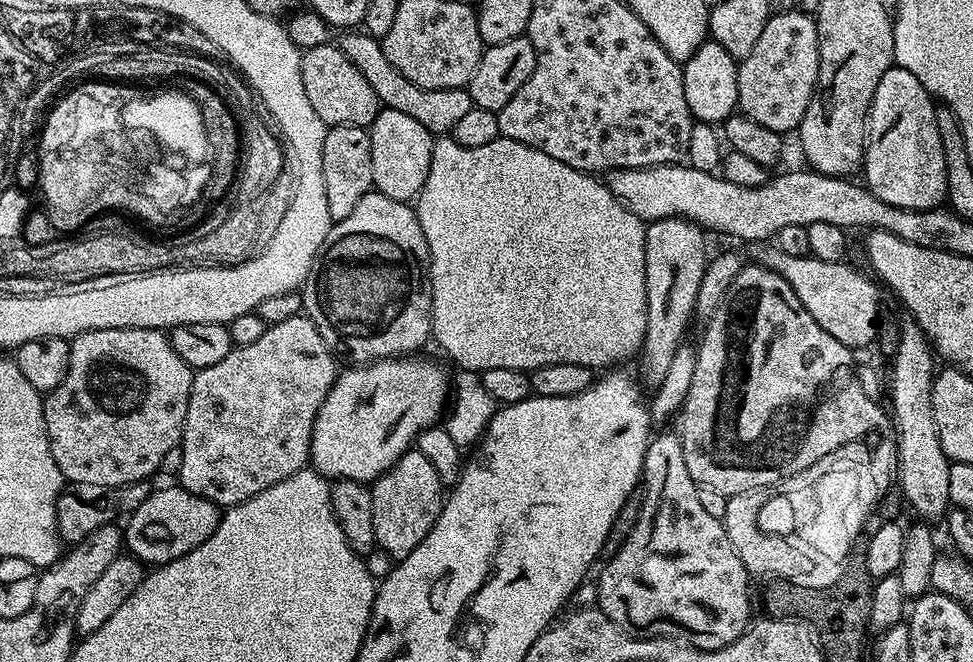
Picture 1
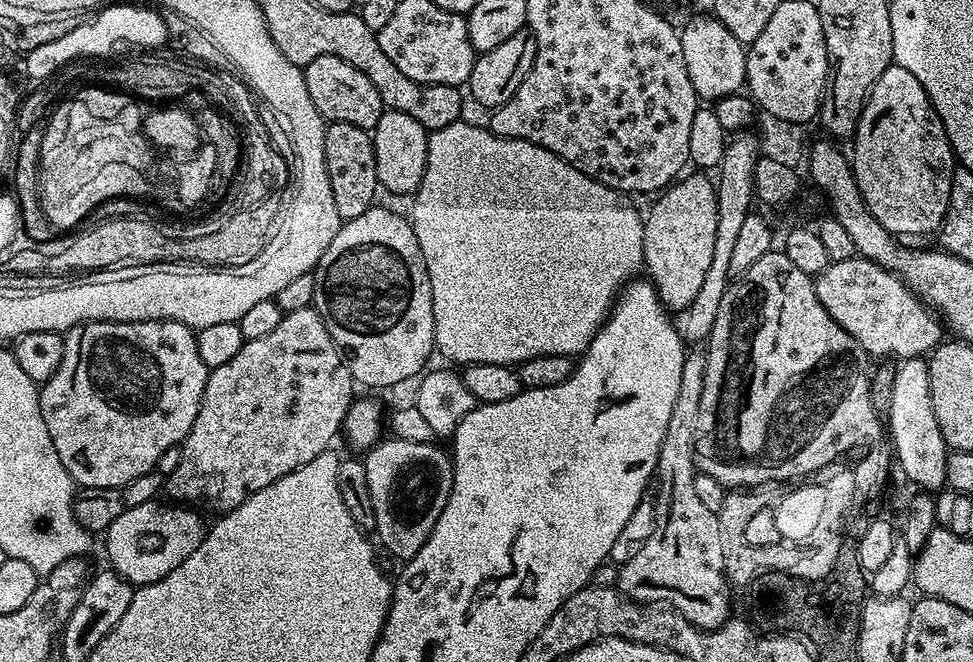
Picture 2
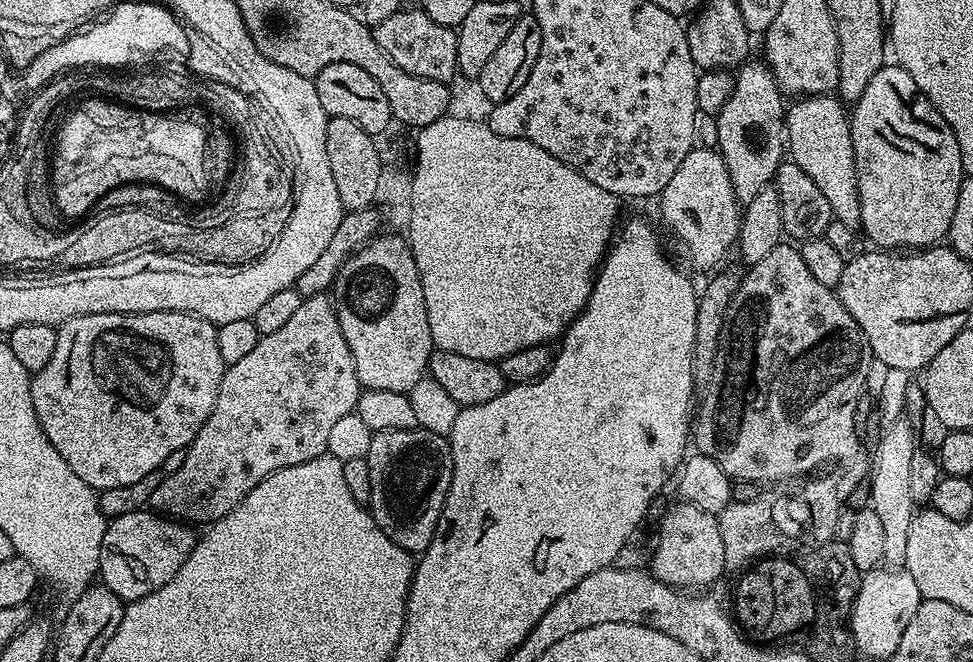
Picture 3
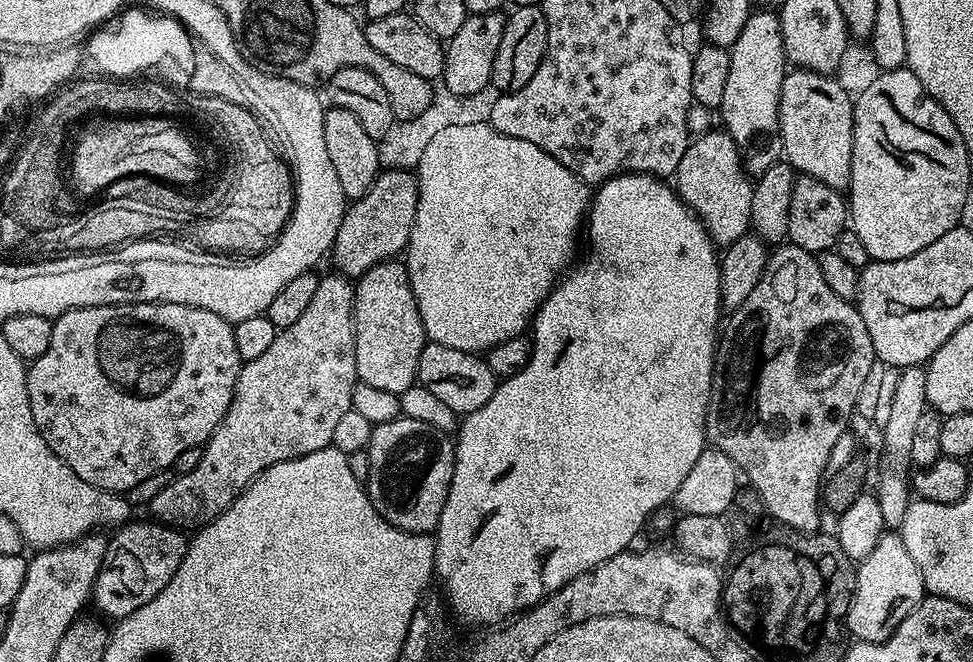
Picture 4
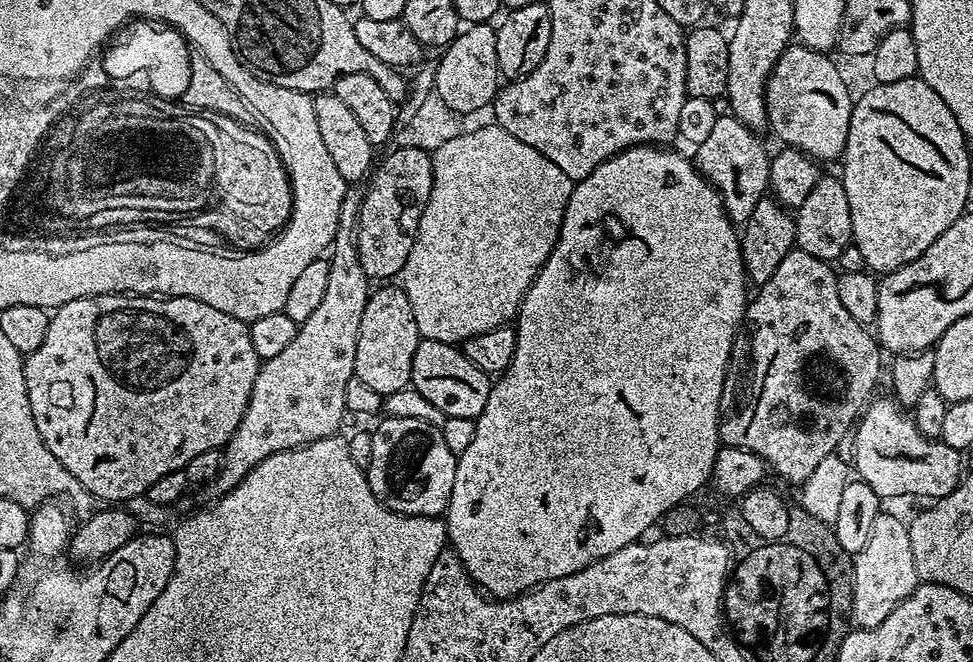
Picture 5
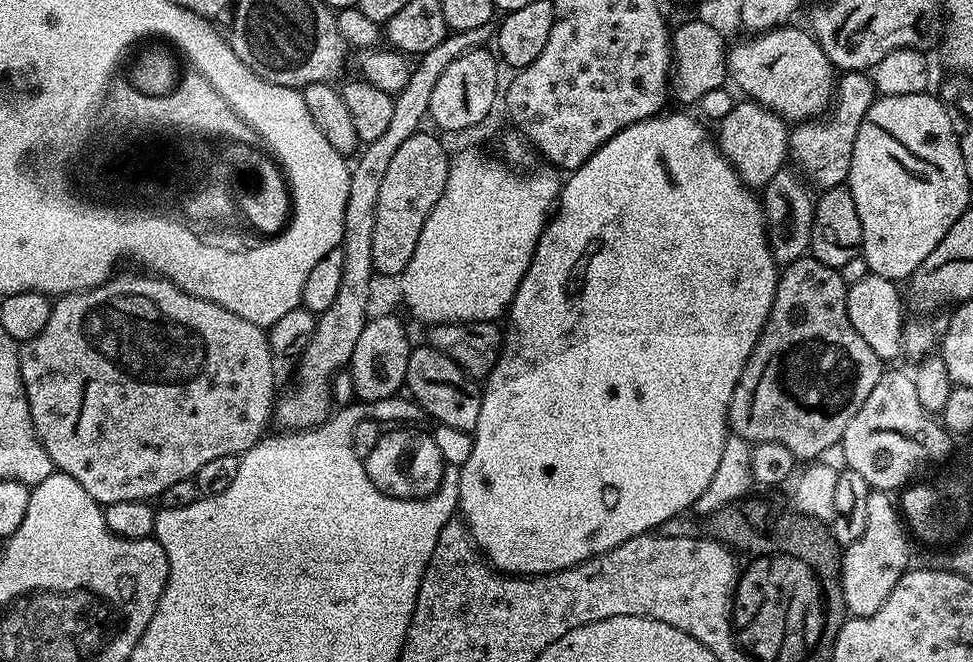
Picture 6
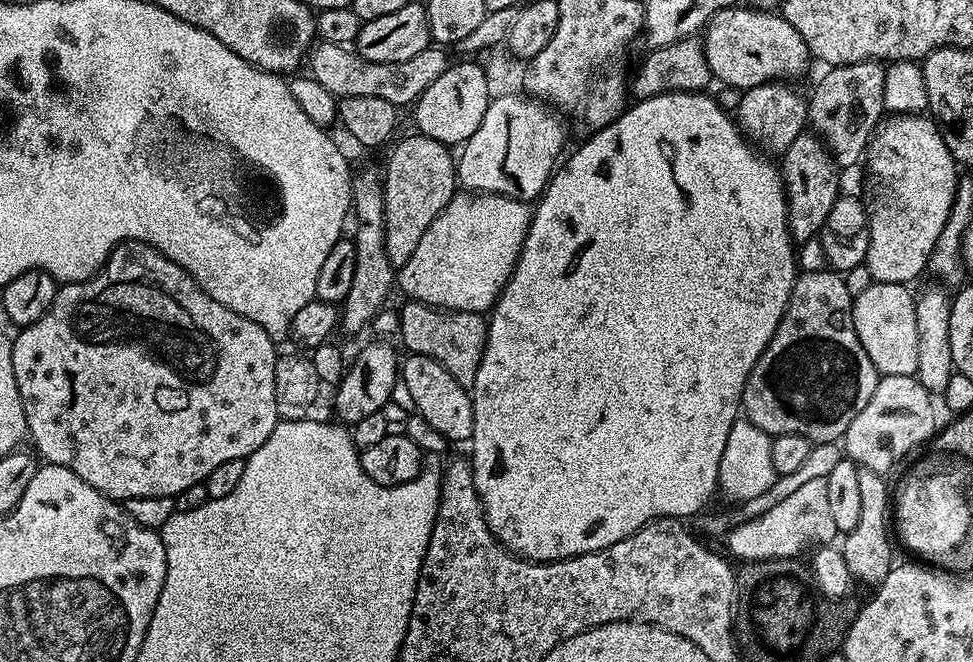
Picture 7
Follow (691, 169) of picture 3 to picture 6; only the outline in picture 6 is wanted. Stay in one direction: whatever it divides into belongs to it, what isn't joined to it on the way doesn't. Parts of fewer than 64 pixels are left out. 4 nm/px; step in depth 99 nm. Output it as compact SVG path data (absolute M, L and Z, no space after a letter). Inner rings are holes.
M744 98L741 101L741 104L734 105L720 120L720 152L731 162L742 183L753 190L763 190L766 182L770 182L770 178L774 178L774 174L778 174L778 170L789 163L790 128L776 112L763 108L754 100Z

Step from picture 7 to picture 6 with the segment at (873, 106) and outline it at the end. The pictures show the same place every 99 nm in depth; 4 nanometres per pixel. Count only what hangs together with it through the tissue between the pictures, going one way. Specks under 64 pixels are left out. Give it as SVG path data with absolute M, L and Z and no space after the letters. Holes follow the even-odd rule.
M867 71L845 72L835 81L834 103L827 119L823 122L800 122L789 131L789 161L793 165L801 164L805 172L803 175L813 185L816 183L818 189L838 187L847 181L850 174L850 158L854 154L854 138L858 138L858 126L862 126L866 110L870 110L877 98L876 87L872 85L871 75Z

